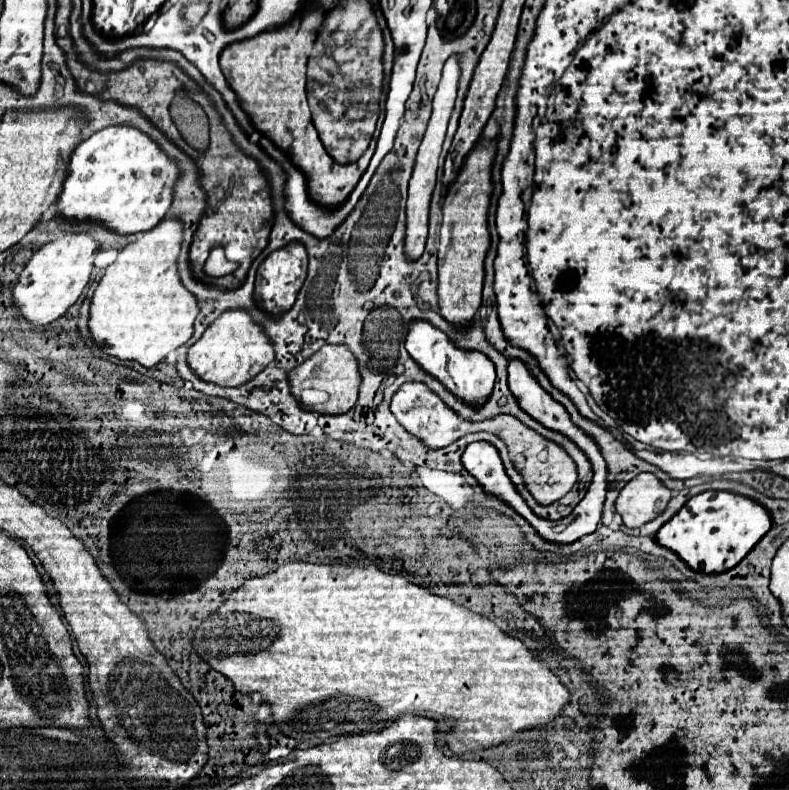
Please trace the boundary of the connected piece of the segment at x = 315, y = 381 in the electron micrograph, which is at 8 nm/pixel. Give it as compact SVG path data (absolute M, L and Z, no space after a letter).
M326 343L310 359L306 359L302 365L292 369L288 373L288 377L290 377L290 385L292 385L292 395L296 395L296 397L300 397L300 393L310 387L324 389L330 393L330 399L324 405L314 407L314 411L318 411L318 413L332 413L332 415L346 413L348 409L354 407L354 403L358 399L358 389L360 389L358 359L352 355L352 351L348 351L348 347L342 347L342 345Z

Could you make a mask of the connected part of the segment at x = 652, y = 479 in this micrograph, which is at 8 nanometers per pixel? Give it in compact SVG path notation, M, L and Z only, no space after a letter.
M640 473L620 491L616 511L626 527L640 527L658 517L666 509L670 497L672 491L654 473Z

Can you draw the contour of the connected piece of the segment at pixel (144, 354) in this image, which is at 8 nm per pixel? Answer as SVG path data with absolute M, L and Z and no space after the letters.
M166 217L154 229L142 233L138 241L126 245L118 253L116 261L106 267L92 297L88 327L94 337L94 343L106 347L108 355L114 355L118 359L138 361L144 367L154 367L170 351L184 345L192 337L194 321L196 315L200 313L200 305L198 299L184 287L178 275L178 253L180 253L182 235L184 235L184 223L180 223L180 219Z

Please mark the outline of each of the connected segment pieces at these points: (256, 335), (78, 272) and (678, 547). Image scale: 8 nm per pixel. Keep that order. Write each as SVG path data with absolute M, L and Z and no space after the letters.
M244 309L226 311L224 315L220 315L204 331L204 335L188 349L188 365L200 379L212 381L216 385L226 385L226 387L238 387L250 381L254 375L266 369L274 357L276 351L264 327L260 327L252 319L252 315Z
M60 233L54 241L42 245L24 271L20 273L18 283L14 285L14 303L20 307L20 313L36 325L46 325L62 317L70 305L78 301L84 287L90 281L94 269L94 257L100 245L90 233Z
M704 491L692 497L666 525L662 525L656 533L656 541L676 551L694 571L722 573L738 565L770 527L772 517L768 509L754 499L730 491Z

